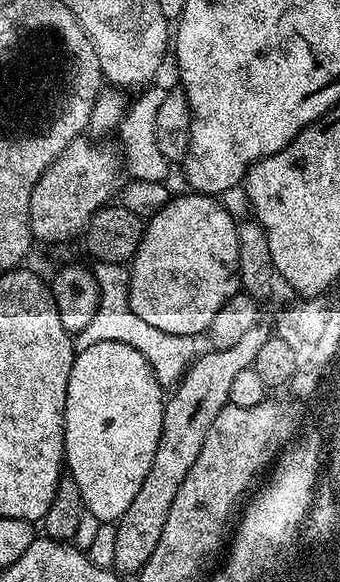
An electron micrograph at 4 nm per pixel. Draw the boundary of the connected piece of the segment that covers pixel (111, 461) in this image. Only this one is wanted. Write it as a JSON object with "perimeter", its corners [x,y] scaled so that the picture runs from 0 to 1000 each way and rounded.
{"perimeter":[[[276,588],[276,595],[253,595],[232,600],[215,610],[212,634],[200,644],[194,663],[194,698],[188,699],[188,787],[197,809],[229,835],[253,880],[274,885],[297,897],[341,897],[382,876],[382,863],[394,863],[406,842],[418,842],[418,828],[429,828],[429,814],[441,814],[441,801],[453,794],[453,780],[465,773],[465,759],[476,746],[476,711],[482,710],[482,689],[488,667],[453,649],[453,636],[441,636],[441,622],[394,601],[394,595],[371,595],[371,588]]]}

